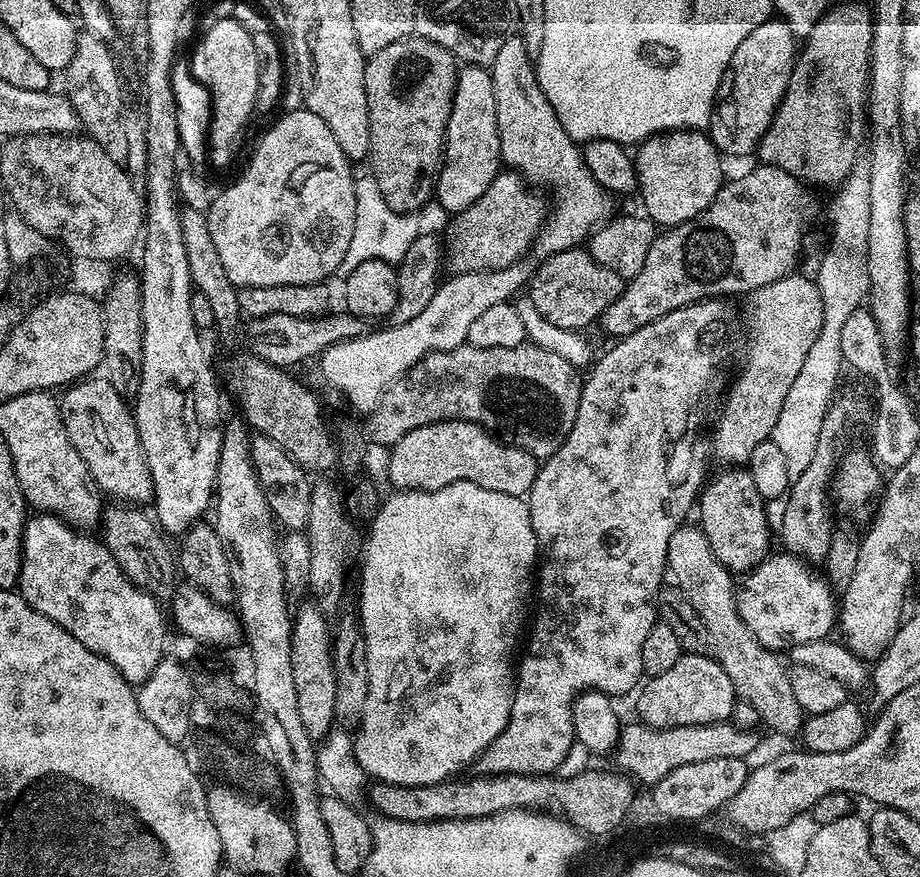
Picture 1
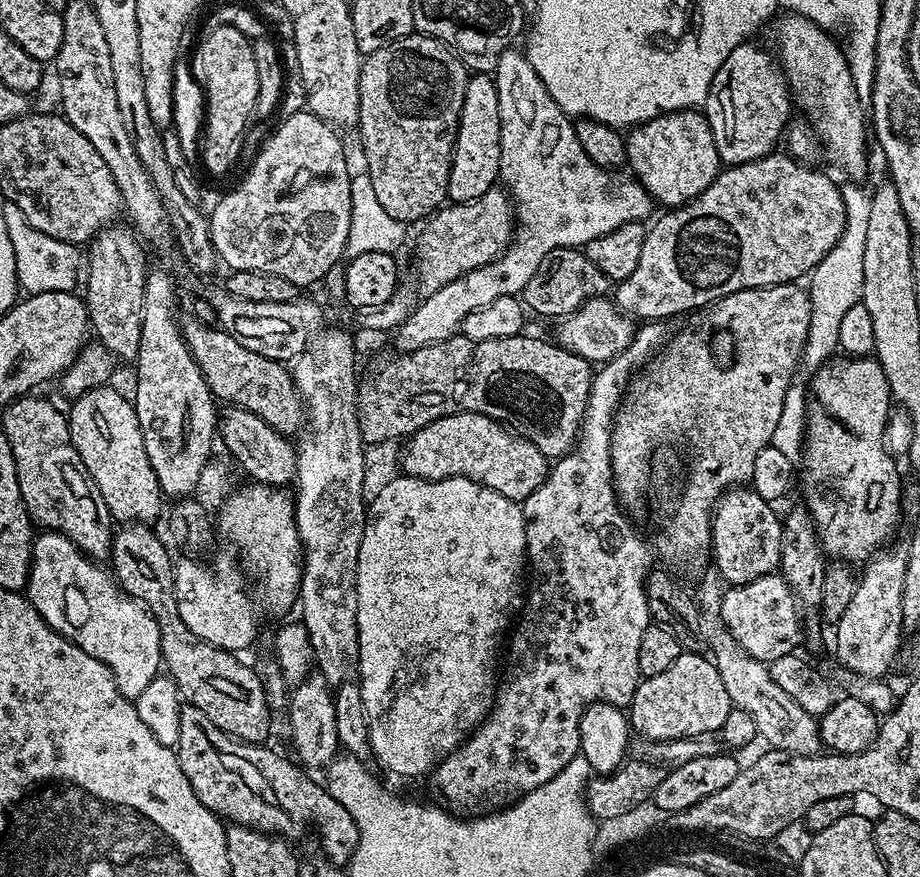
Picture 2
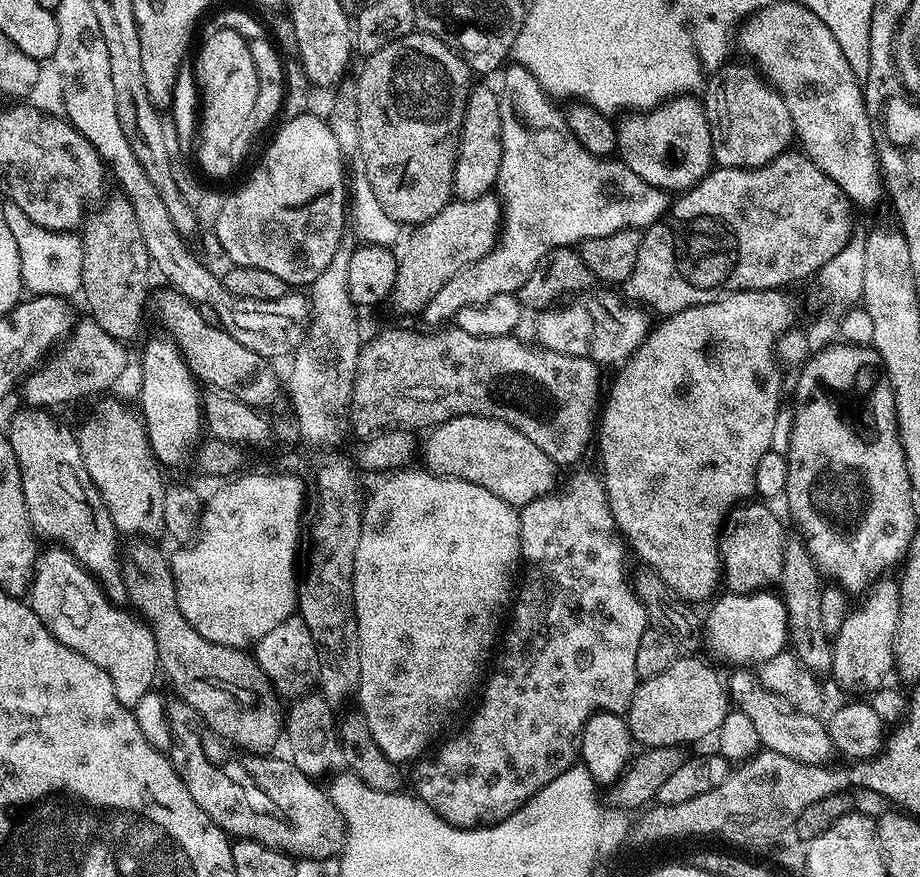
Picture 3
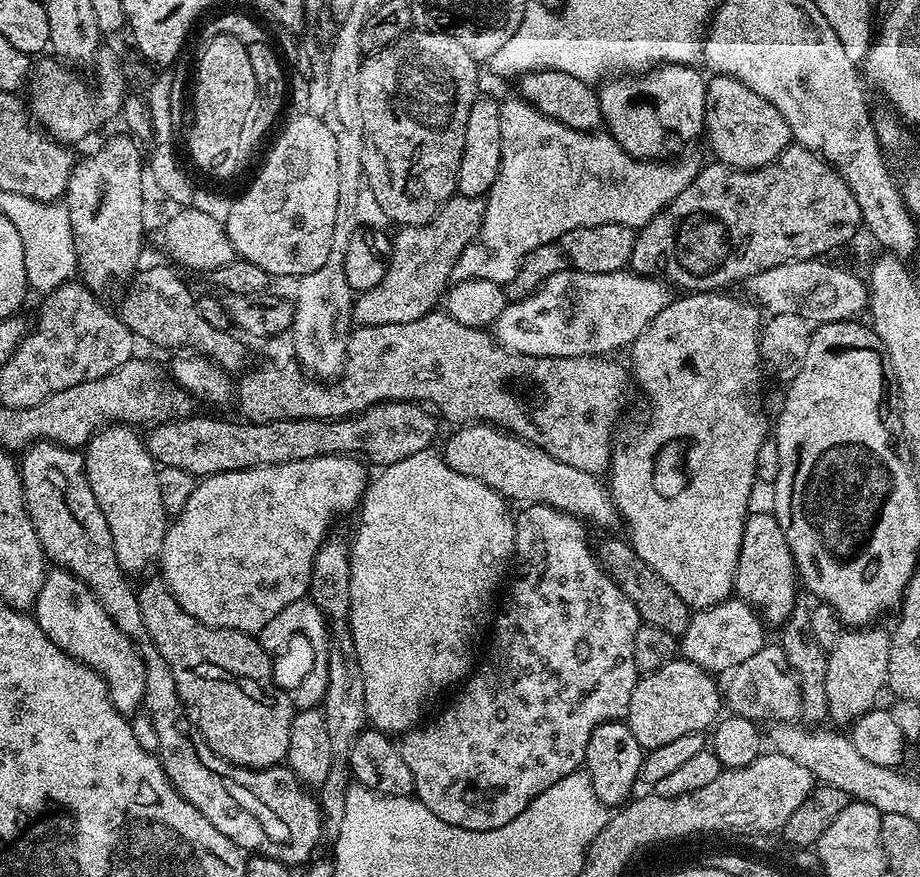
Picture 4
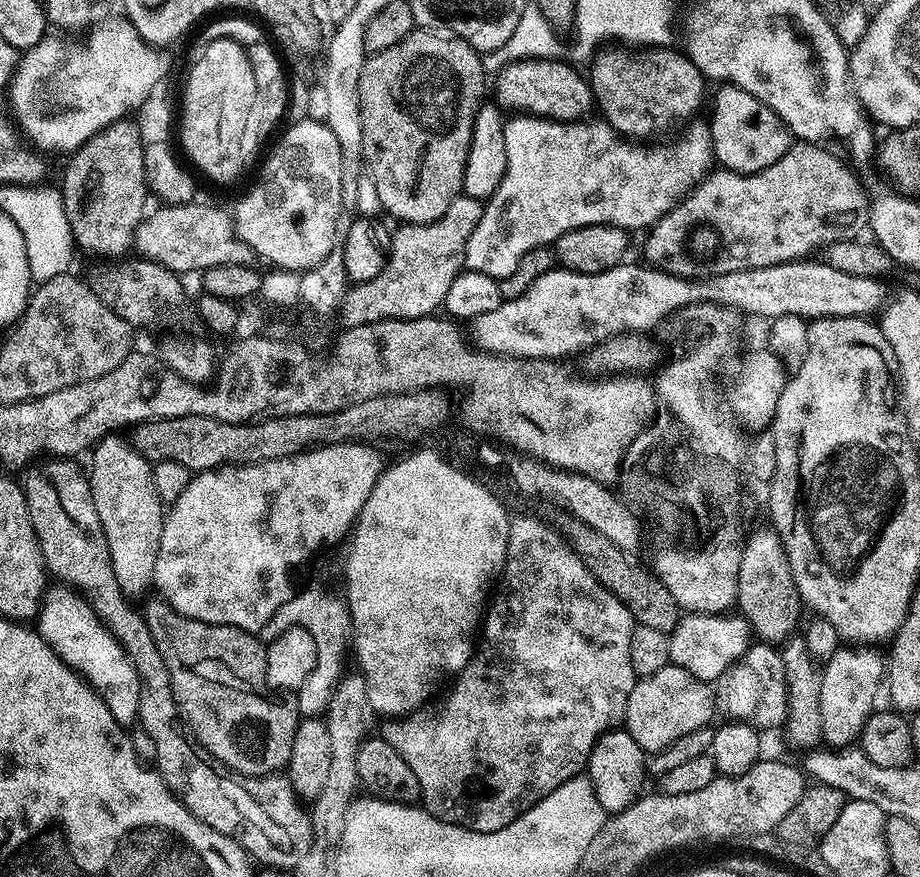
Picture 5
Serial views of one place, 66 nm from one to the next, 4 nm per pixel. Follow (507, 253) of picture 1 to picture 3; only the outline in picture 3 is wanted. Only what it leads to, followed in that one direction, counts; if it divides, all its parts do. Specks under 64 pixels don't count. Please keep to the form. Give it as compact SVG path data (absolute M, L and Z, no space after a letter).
M495 195L477 200L449 200L446 207L425 224L417 224L408 236L408 245L396 258L396 281L390 304L400 312L423 313L424 308L468 264L492 250L502 227L502 205Z

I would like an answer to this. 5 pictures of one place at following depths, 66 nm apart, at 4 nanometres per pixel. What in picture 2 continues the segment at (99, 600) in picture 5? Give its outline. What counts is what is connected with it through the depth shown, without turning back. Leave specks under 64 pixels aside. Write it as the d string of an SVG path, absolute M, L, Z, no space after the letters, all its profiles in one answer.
M40 394L21 396L19 400L12 401L2 412L4 416L2 431L10 442L22 502L29 517L41 529L62 534L70 542L74 542L84 555L91 556L97 562L107 561L112 550L114 535L114 521L110 510L106 502L102 502L102 494L98 494L98 486L94 486L94 478L90 478L86 466L82 466L82 458L78 458L78 450L74 450L68 433L67 415L63 411L59 412L50 401L36 395Z

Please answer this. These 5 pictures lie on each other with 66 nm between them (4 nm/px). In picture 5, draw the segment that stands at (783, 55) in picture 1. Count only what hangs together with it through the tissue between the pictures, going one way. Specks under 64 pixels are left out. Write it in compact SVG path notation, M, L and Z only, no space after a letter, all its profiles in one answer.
M735 86L717 88L720 89L716 92L716 101L712 104L712 120L710 119L715 163L721 169L745 174L761 172L774 166L774 162L778 162L778 158L782 158L782 154L786 154L786 150L794 143L794 137L782 118L778 118L770 106L754 98L754 94L746 94L746 90Z

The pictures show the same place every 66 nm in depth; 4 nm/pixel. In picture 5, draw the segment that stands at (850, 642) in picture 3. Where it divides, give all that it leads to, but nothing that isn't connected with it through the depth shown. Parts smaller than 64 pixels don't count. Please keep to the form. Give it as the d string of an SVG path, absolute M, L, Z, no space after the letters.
M841 646L823 665L822 740L829 749L841 750L855 745L868 717L877 707L876 695L881 695L886 680L886 660L873 647Z

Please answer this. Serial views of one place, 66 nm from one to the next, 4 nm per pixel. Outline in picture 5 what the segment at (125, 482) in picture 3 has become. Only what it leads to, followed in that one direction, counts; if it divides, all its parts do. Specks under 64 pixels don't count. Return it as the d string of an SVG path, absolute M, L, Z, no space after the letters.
M109 434L91 449L92 472L87 473L88 485L94 498L94 510L98 510L106 534L114 578L122 594L125 598L147 597L148 587L151 589L156 579L154 566L158 562L166 508L152 481L153 465L127 439L116 438Z

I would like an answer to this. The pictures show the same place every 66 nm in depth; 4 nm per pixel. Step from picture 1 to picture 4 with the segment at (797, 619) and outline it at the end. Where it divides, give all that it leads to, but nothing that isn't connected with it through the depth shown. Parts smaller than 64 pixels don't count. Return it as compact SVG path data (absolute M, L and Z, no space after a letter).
M729 598L721 604L715 604L713 608L693 611L688 617L688 625L683 635L679 637L678 648L683 659L696 664L705 672L727 674L742 662L746 662L750 654L758 654L758 650L766 643L764 631L766 625L751 604L739 598Z

